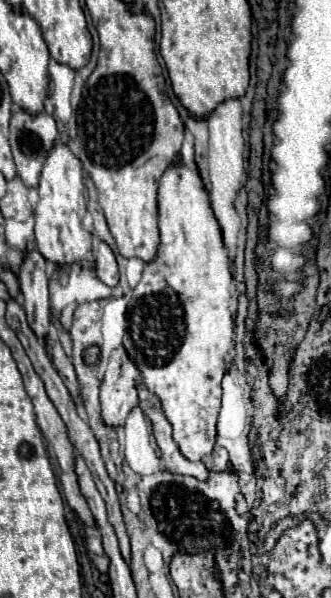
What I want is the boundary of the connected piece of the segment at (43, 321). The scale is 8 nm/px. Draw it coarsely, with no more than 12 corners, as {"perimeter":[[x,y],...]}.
{"perimeter":[[25,256],[19,278],[27,322],[49,336],[45,258]]}

